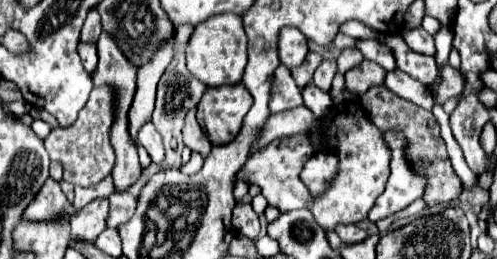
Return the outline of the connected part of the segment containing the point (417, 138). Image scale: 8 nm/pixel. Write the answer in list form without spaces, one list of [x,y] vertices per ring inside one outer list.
[[[376,85],[368,89],[364,95],[360,95],[360,105],[368,113],[370,121],[380,129],[380,131],[392,131],[392,133],[402,133],[406,143],[404,143],[404,155],[410,161],[412,169],[420,175],[426,177],[426,189],[424,189],[424,201],[426,207],[442,205],[442,203],[452,203],[458,199],[462,193],[462,181],[452,169],[452,163],[446,153],[446,145],[440,137],[440,127],[430,111],[420,109],[418,105],[400,99],[392,91],[388,91],[384,85]]]

